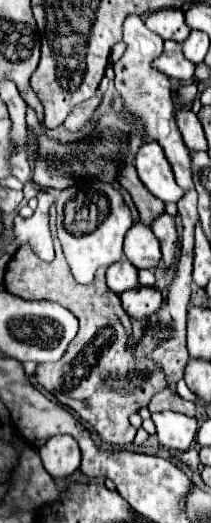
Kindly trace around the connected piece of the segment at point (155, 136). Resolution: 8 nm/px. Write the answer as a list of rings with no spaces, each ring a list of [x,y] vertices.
[[[127,16],[127,20],[123,22],[123,42],[127,44],[127,50],[121,56],[121,60],[113,64],[113,68],[115,68],[115,88],[123,98],[125,110],[141,120],[145,136],[149,140],[157,142],[163,148],[163,152],[165,152],[165,156],[167,156],[167,160],[173,168],[177,184],[183,190],[187,190],[187,188],[193,186],[191,154],[189,154],[189,148],[183,144],[181,132],[175,124],[175,116],[173,116],[175,92],[171,88],[169,76],[165,76],[163,72],[159,72],[153,66],[153,60],[159,58],[161,52],[163,52],[163,40],[159,36],[155,36],[155,32],[147,30],[145,22],[139,16]]]

